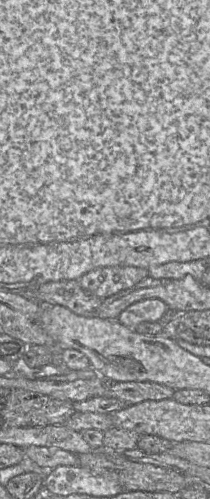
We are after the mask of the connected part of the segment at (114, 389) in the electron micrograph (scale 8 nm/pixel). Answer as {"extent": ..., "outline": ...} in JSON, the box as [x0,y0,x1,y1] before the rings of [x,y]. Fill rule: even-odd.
{"extent":[104,382,175,405],"outline":[[[107,382],[104,396],[134,405],[144,401],[171,399],[175,391],[168,386],[154,382]]]}

